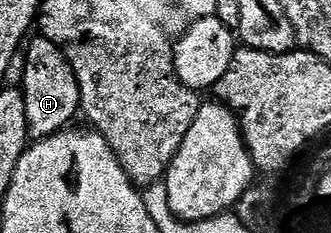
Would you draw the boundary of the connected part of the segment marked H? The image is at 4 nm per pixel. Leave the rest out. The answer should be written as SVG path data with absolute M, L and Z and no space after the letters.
M36 35L27 42L25 55L25 79L22 84L26 99L26 123L28 136L33 142L44 141L55 133L63 133L73 124L81 112L78 79L64 58L64 52L50 39Z

